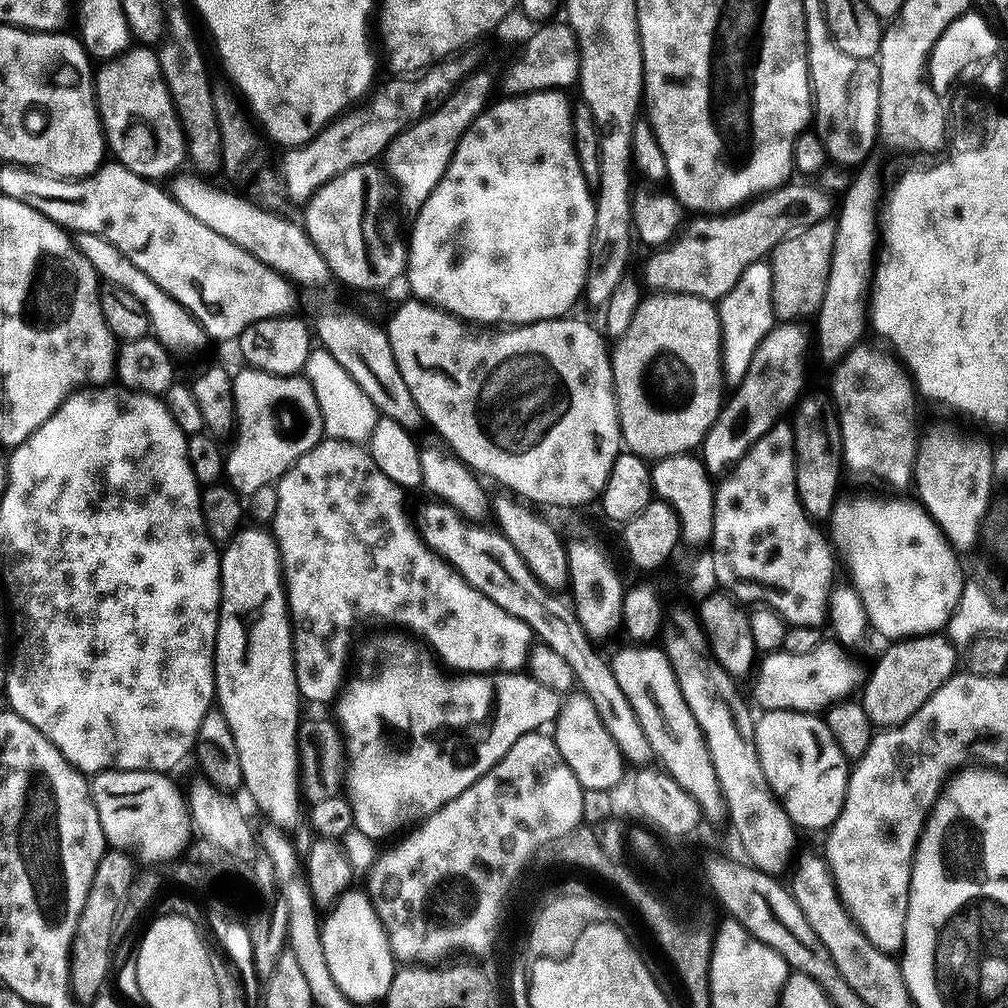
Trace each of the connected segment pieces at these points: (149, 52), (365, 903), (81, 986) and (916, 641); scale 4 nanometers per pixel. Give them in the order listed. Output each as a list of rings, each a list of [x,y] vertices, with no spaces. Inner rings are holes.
[[[148,46],[129,47],[127,50],[105,59],[101,68],[94,72],[94,93],[96,109],[100,112],[100,127],[104,130],[106,148],[112,152],[117,161],[125,164],[130,171],[139,176],[149,178],[167,177],[175,173],[176,168],[186,160],[184,146],[184,132],[180,127],[180,120],[176,117],[176,108],[168,94],[168,87],[164,82],[164,75],[160,69],[159,55]]]
[[[367,891],[344,892],[327,916],[326,920],[323,919],[320,937],[326,950],[326,966],[330,966],[334,982],[338,982],[342,994],[349,996],[358,1006],[372,1004],[375,1000],[383,1001],[384,995],[390,990],[392,976],[398,971],[398,964]]]
[[[108,850],[98,862],[98,870],[94,870],[94,882],[90,882],[90,894],[86,894],[86,906],[82,906],[76,936],[72,939],[72,949],[68,955],[68,987],[77,1005],[91,1005],[94,997],[101,995],[103,988],[100,987],[112,964],[114,922],[134,879],[131,863],[133,861],[125,853]]]
[[[944,634],[909,636],[897,639],[880,656],[876,669],[862,684],[862,703],[868,720],[877,729],[905,724],[957,671],[956,648]]]

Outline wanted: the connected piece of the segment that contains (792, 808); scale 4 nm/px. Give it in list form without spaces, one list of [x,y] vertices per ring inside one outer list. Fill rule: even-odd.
[[[779,708],[773,712],[765,711],[761,716],[764,717],[761,720],[759,717],[754,724],[754,739],[762,774],[766,774],[766,782],[772,787],[776,799],[780,801],[780,805],[784,807],[797,829],[831,828],[844,805],[850,764],[834,742],[834,734],[828,728],[827,719],[811,712],[794,712],[790,708]]]

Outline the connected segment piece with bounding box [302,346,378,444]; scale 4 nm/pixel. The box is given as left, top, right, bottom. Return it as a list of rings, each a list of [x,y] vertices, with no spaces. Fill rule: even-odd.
[[[316,346],[309,351],[308,360],[302,369],[303,375],[314,390],[314,398],[318,398],[318,410],[322,410],[324,435],[330,440],[348,440],[351,444],[367,441],[368,435],[374,430],[378,413],[374,402],[366,398],[366,390],[342,370],[342,366],[322,346]]]

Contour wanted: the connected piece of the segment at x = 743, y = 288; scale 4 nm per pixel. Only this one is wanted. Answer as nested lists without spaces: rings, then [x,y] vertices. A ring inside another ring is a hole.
[[[761,262],[746,266],[734,286],[718,301],[720,314],[720,370],[725,385],[740,384],[759,344],[774,325],[772,267]]]

